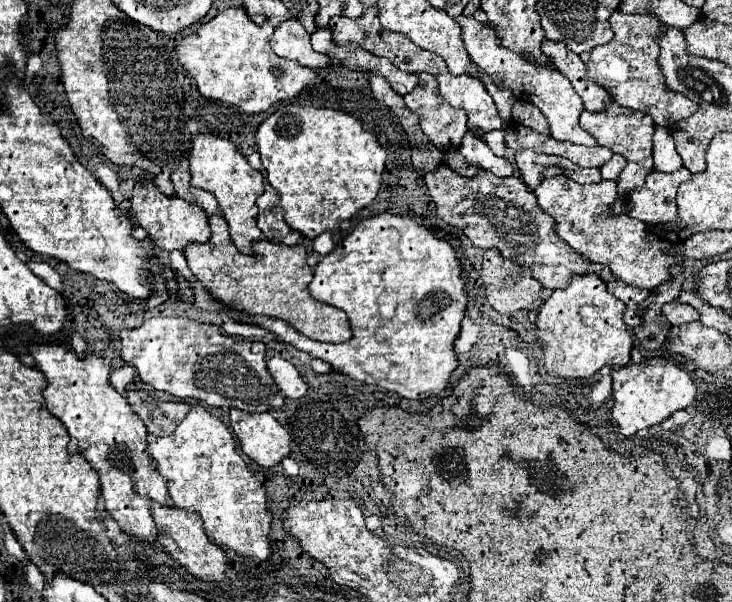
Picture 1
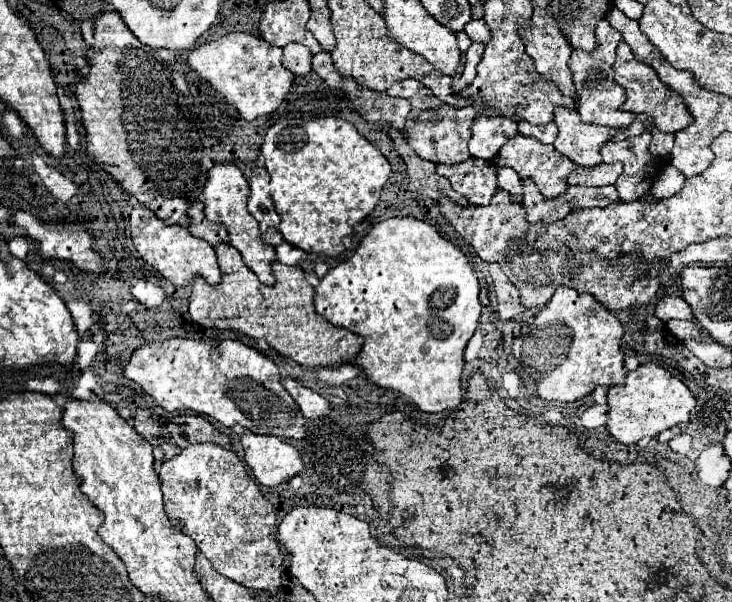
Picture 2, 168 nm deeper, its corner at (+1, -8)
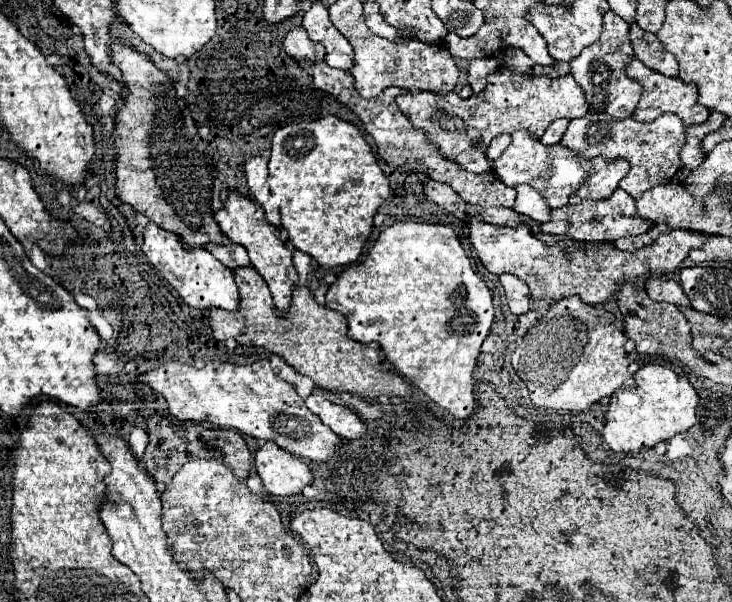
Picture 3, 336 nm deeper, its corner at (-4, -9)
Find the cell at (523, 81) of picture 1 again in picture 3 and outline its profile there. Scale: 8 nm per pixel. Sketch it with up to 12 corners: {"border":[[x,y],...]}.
{"border":[[589,112],[561,140],[581,158],[625,158],[633,198],[683,166],[679,116]]}

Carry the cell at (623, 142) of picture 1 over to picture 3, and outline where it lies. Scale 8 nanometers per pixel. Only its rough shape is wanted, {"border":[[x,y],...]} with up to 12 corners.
{"border":[[609,10],[599,40],[571,60],[587,100],[609,94],[607,114],[633,116],[643,88],[625,72],[629,24]]}

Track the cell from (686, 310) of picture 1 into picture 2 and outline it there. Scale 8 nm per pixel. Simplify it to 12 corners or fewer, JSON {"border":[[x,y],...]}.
{"border":[[662,297],[654,313],[660,321],[694,321],[682,297]]}

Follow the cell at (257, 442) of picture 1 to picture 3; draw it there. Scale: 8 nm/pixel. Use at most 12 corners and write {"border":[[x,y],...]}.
{"border":[[273,442],[255,470],[273,496],[301,494],[311,468]]}

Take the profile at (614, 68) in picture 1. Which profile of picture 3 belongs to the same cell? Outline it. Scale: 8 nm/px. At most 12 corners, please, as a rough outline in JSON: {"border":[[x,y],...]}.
{"border":[[639,60],[627,76],[643,86],[635,120],[673,112],[685,126],[703,124],[709,110],[695,84],[667,78]]}

